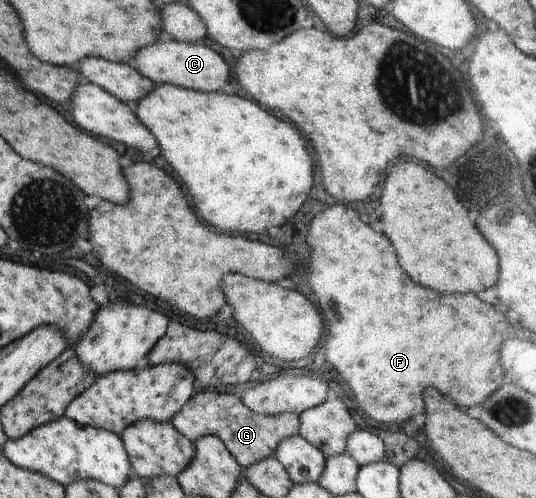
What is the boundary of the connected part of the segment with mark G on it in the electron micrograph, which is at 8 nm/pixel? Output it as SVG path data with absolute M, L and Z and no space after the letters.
M214 389L196 391L170 422L182 436L186 436L193 443L208 434L218 436L244 470L274 455L276 446L282 440L298 435L300 430L299 417L292 412L278 414L278 416L264 416L250 410L236 395Z

